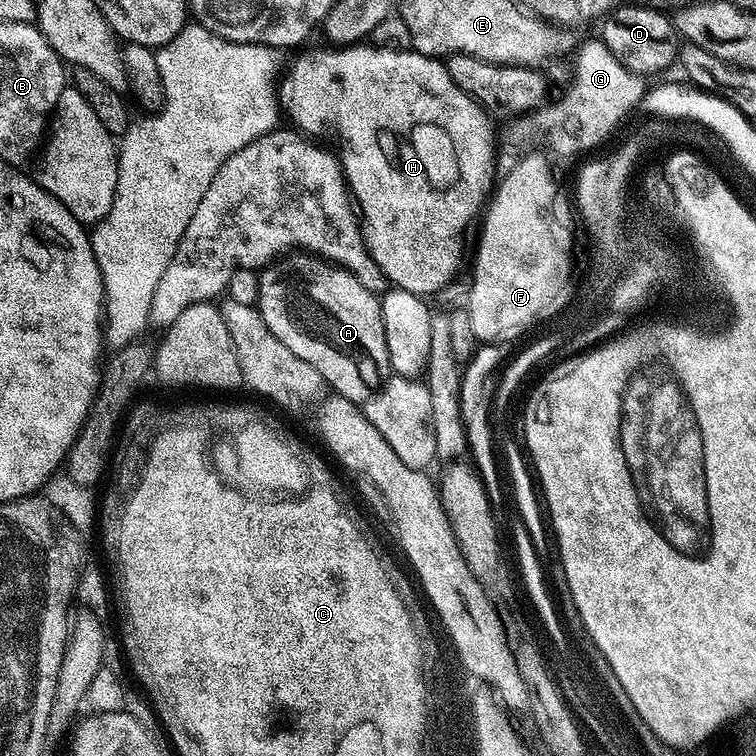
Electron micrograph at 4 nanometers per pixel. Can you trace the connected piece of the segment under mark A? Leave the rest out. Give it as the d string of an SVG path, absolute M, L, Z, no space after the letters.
M288 254L267 265L259 273L260 316L266 322L270 334L298 354L302 362L310 362L318 370L321 381L332 387L337 396L346 398L352 404L363 406L371 399L373 391L392 372L390 354L386 350L386 326L382 322L381 297L366 290L354 274L346 269L322 260L311 254Z

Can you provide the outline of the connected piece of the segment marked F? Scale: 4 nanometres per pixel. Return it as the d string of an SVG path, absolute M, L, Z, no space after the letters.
M529 158L516 168L512 175L507 175L495 185L494 195L489 199L486 205L486 211L483 213L482 221L484 225L480 228L480 245L476 248L476 269L470 274L470 280L475 285L475 292L472 295L472 304L467 308L470 326L476 336L488 337L493 339L504 339L507 336L515 335L520 331L523 324L528 324L532 316L544 316L544 312L552 312L552 308L559 308L564 304L564 299L568 296L568 276L570 273L570 254L572 253L574 232L571 227L566 231L560 232L556 224L552 224L552 216L548 216L548 196L552 196L552 180L549 180L545 162L539 158Z

